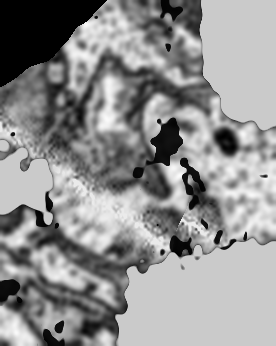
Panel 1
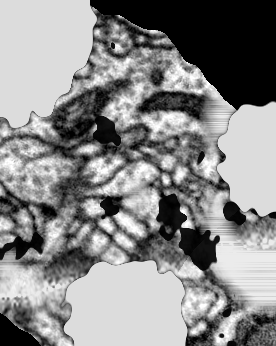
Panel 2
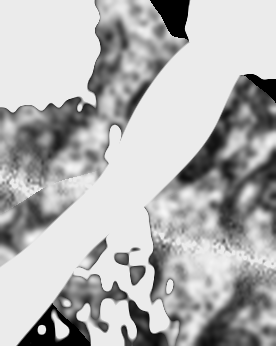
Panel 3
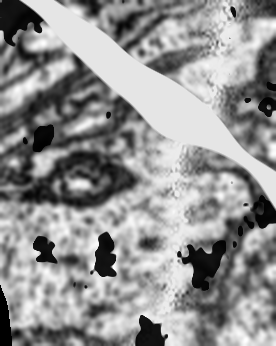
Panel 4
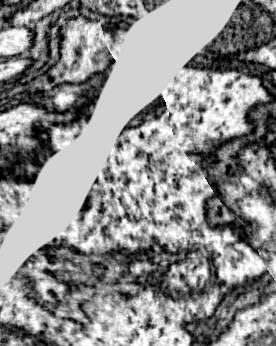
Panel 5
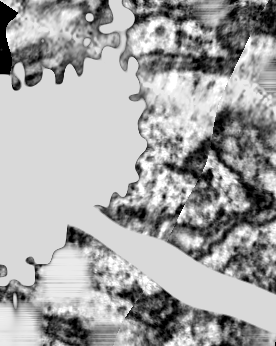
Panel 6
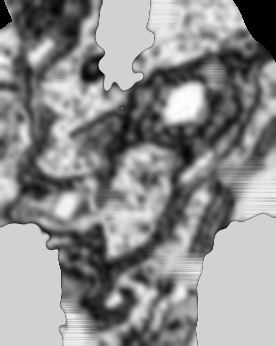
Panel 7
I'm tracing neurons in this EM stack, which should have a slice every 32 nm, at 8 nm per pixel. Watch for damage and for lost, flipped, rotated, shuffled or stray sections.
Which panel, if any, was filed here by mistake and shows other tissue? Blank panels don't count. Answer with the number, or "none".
2

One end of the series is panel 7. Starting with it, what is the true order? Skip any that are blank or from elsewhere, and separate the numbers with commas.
7, 1, 4, 6, 3, 5

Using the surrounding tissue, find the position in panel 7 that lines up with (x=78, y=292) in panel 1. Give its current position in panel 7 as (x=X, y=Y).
(x=202, y=228)

